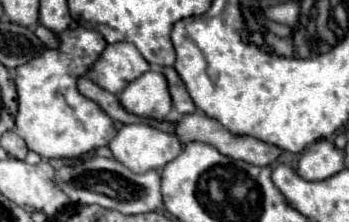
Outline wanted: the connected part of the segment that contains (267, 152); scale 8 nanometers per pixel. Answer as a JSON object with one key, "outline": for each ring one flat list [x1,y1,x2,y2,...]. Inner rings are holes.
{"outline":[[194,112,186,114,176,122,176,136,182,142,206,142,214,146,218,152,234,158,234,160,244,160,256,166,270,166,272,162,278,160,282,150,278,146,266,144,258,138,252,136,234,136,230,134,218,120]]}

